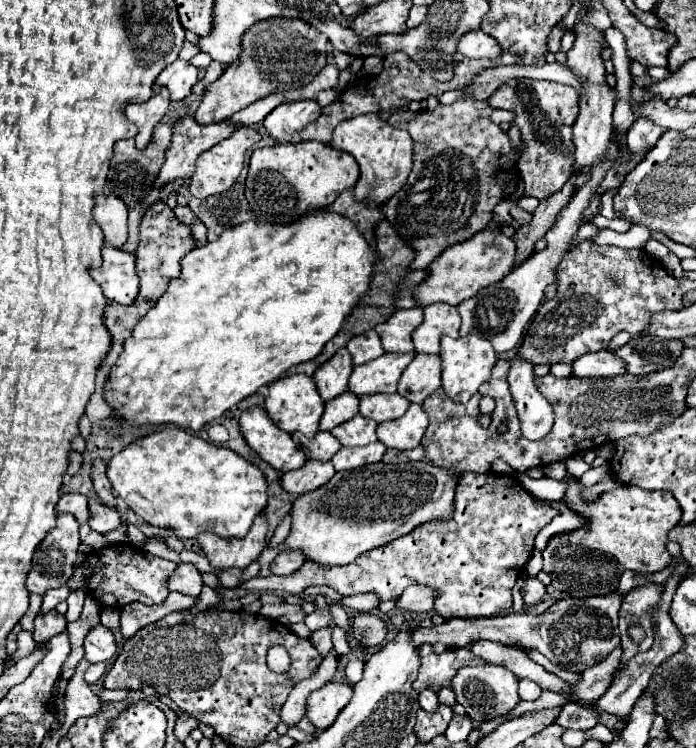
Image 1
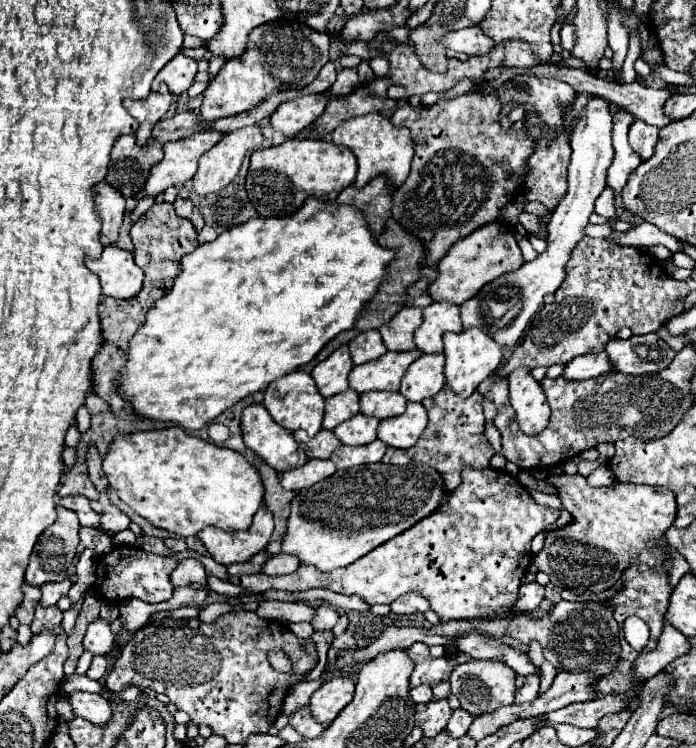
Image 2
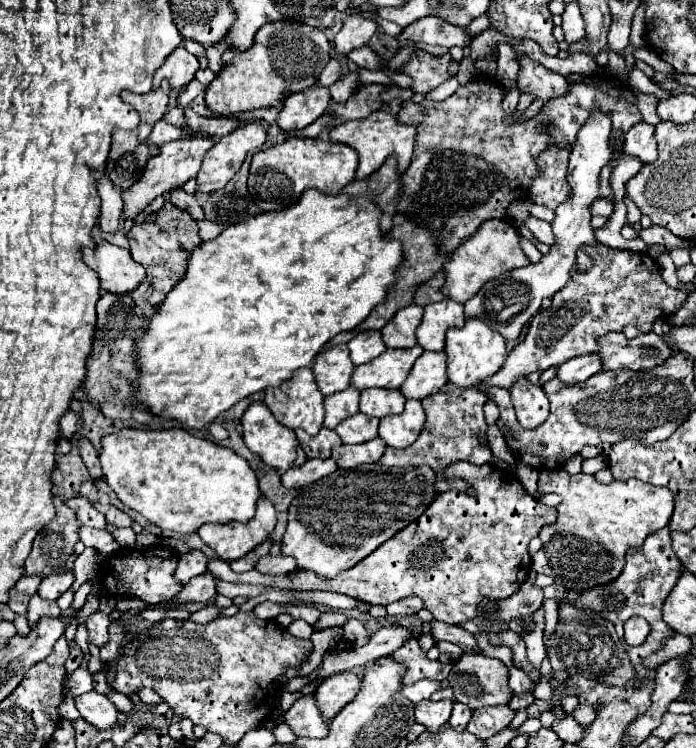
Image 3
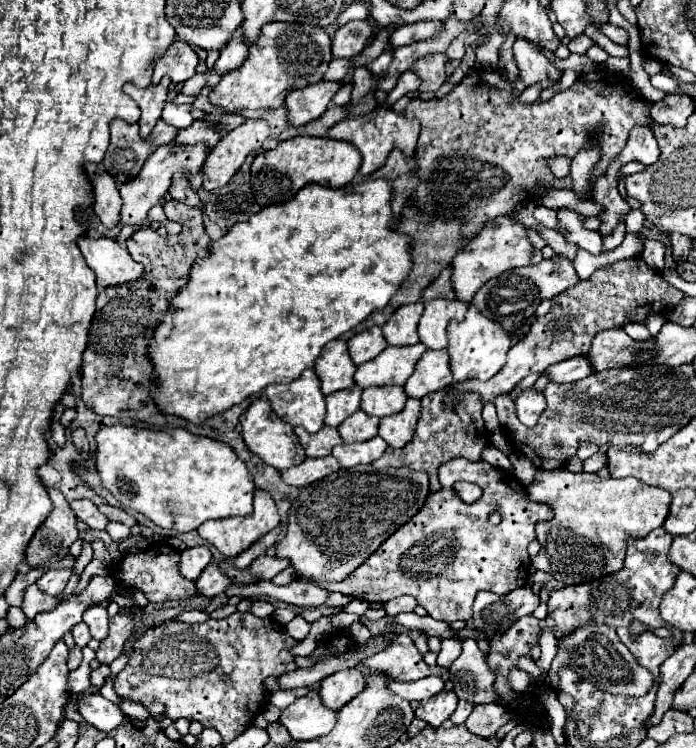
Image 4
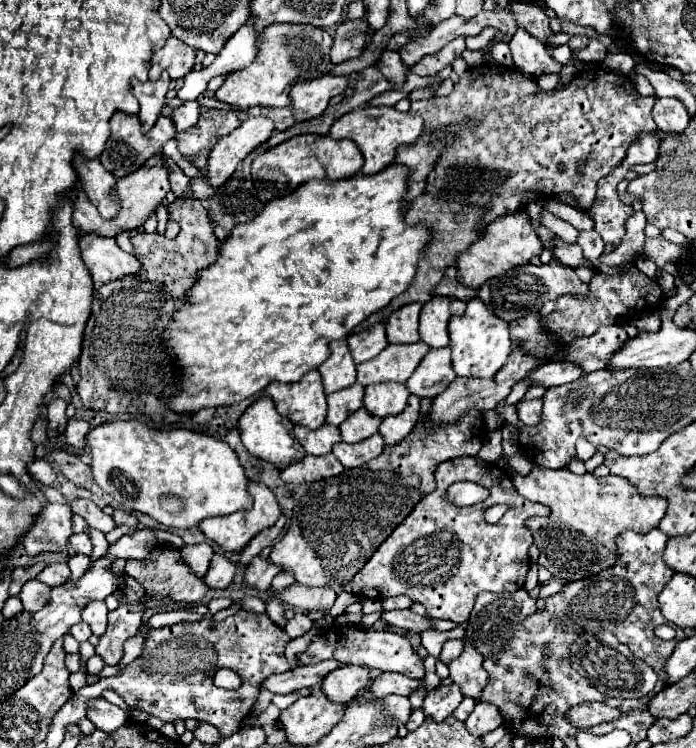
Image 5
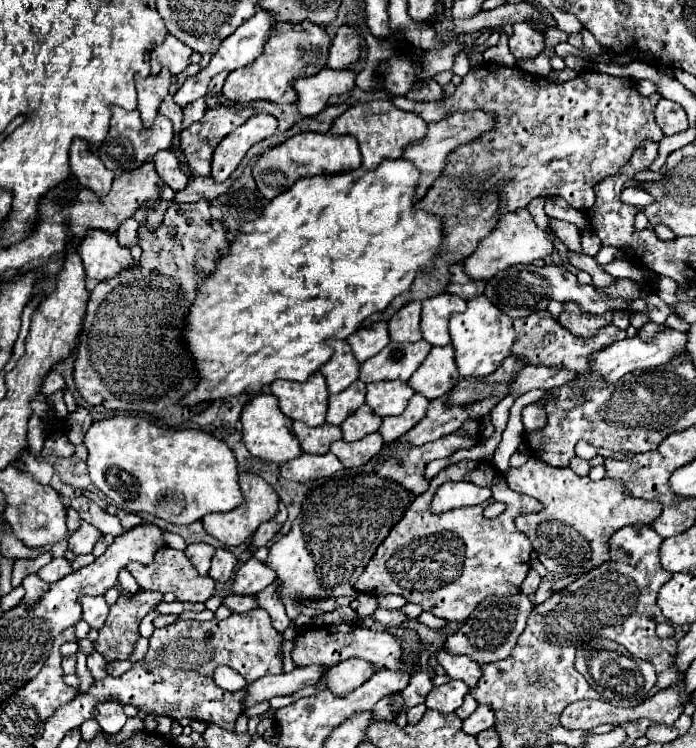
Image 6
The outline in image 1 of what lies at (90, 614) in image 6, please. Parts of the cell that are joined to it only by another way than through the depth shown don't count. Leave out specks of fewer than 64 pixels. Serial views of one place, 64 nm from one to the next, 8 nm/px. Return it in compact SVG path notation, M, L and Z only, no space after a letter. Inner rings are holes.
M102 624L94 626L88 632L88 636L84 638L84 652L86 652L84 656L92 664L94 662L106 662L106 660L110 660L114 656L114 652L116 652L114 634L106 626L102 626Z

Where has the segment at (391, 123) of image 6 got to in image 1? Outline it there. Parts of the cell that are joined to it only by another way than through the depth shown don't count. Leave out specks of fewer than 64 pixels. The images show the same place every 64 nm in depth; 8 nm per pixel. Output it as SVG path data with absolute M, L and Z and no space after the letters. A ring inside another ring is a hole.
M362 114L340 122L332 134L330 144L334 148L350 152L356 158L360 166L360 178L354 186L354 194L356 194L356 200L368 200L368 204L386 202L394 192L398 192L404 186L404 180L412 170L410 134L406 130L392 128L378 114Z

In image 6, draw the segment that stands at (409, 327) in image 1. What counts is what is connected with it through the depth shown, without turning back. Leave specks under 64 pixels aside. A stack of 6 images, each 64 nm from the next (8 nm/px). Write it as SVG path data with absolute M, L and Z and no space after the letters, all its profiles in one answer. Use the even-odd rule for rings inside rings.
M410 302L402 306L388 322L390 338L396 342L418 342L422 338L420 332L420 302Z

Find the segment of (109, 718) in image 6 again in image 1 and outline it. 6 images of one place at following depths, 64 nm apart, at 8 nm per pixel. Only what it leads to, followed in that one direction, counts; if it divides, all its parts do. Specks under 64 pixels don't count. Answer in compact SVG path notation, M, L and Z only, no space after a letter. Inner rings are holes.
M83 658L77 665L74 676L68 680L64 704L66 704L66 722L74 724L82 716L98 716L102 710L102 700L86 686L84 673L91 665Z

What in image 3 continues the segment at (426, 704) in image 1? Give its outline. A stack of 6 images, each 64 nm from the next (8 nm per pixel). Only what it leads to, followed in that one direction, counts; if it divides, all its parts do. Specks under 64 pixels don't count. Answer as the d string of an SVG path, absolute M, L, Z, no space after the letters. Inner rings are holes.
M418 680L418 682L412 684L412 686L402 686L402 694L404 694L410 702L418 704L418 702L430 698L430 696L432 696L434 692L438 692L440 688L442 688L442 682L438 682L438 680Z

